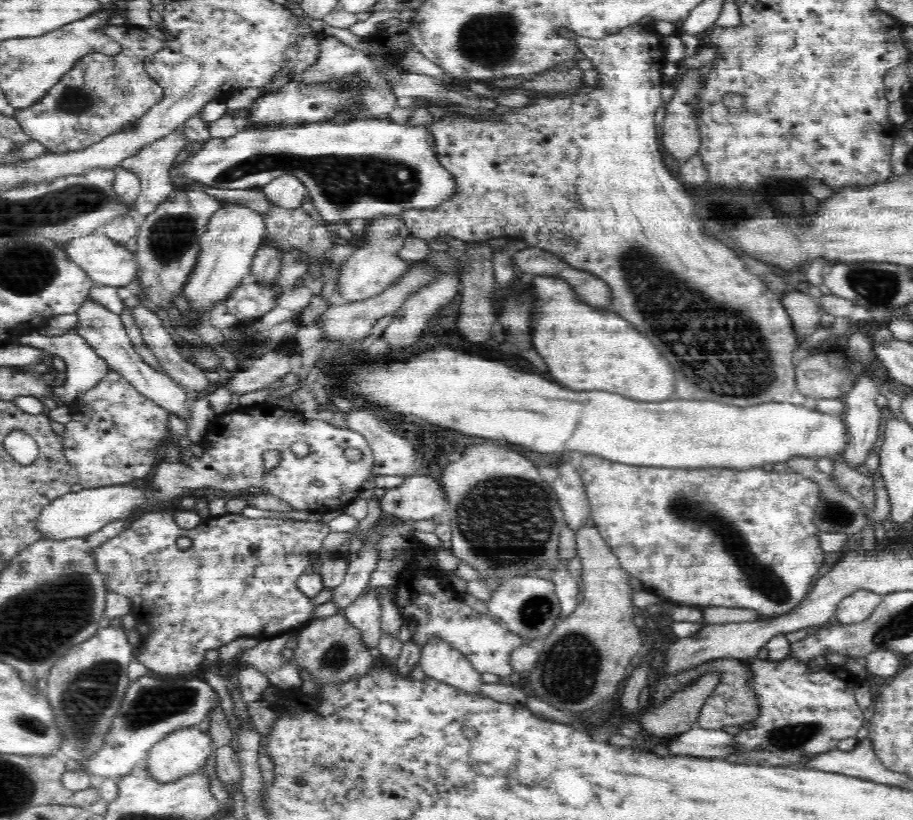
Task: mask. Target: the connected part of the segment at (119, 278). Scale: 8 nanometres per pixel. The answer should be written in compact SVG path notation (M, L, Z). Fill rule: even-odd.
M98 227L83 237L73 238L64 249L71 262L80 266L97 286L130 287L139 272L137 255L134 255L132 246L121 245L108 238L103 227Z

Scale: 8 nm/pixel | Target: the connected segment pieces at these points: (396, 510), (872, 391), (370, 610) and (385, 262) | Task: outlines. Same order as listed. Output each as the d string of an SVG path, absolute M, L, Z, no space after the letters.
M428 474L405 477L400 486L388 489L379 502L383 514L397 520L447 521L448 504L443 488Z
M862 377L846 395L844 412L850 428L850 444L840 458L854 470L864 464L879 440L886 413L876 405L879 386L870 377Z
M368 587L366 594L360 594L350 606L342 610L351 626L362 634L362 643L368 649L377 648L383 636L380 602L376 588Z
M380 215L368 221L356 242L356 250L349 255L339 272L338 291L344 302L353 303L378 296L410 270L411 264L399 257L399 250L410 235L401 215Z

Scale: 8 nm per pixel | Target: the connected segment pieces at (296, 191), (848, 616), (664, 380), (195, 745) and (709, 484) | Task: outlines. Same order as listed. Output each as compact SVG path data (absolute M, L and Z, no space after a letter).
M292 175L275 178L271 183L258 189L274 207L286 210L304 207L304 199L307 198L308 192L304 184Z
M860 589L844 597L837 606L836 620L844 626L849 623L864 622L883 601L883 594Z
M543 271L541 275L534 276L534 290L540 294L540 320L538 320L538 306L536 306L536 322L532 330L532 342L538 350L538 354L544 358L548 364L550 376L572 388L572 390L608 390L608 392L621 394L637 401L658 402L670 398L674 394L676 384L674 384L674 370L670 362L656 350L656 346L638 330L632 328L624 318L610 314L610 312L600 312L592 310L590 306L576 302L576 296L568 290L569 286L564 279L551 274L551 271Z
M197 725L177 727L170 734L161 738L149 751L147 766L154 778L160 782L175 781L181 775L192 774L206 764L208 757L214 752L212 737L208 732L198 729Z
M584 456L581 458L580 468L578 468L578 474L581 476L581 480L585 484L585 491L587 494L587 499L590 502L591 508L591 519L595 526L598 526L601 537L604 542L612 549L612 552L618 557L621 564L621 569L626 571L630 577L638 578L643 584L645 590L653 591L654 595L657 595L663 600L672 602L678 605L690 605L691 607L702 605L702 606L725 606L728 608L738 608L742 607L744 609L756 610L760 615L767 616L769 619L774 619L777 617L782 617L783 615L791 613L792 610L796 609L796 606L803 602L804 598L808 596L808 592L812 590L812 580L818 572L818 568L822 566L824 560L825 551L822 550L820 546L820 539L818 538L818 533L822 530L817 530L816 525L813 524L814 510L818 503L821 501L820 489L817 488L817 484L810 480L809 478L804 478L801 474L797 472L786 471L786 472L776 472L772 470L770 472L764 471L762 469L750 469L750 470L730 470L730 469L673 469L664 467L650 467L650 466L634 466L628 465L620 462L612 462L609 460L604 460L604 458L596 458L596 456Z

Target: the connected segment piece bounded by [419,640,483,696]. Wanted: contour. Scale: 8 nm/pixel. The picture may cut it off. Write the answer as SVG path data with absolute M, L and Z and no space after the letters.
M432 641L424 646L419 665L426 677L433 681L446 683L469 696L481 692L481 675L468 659L443 641Z

